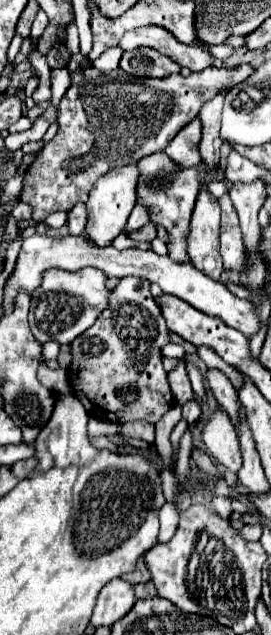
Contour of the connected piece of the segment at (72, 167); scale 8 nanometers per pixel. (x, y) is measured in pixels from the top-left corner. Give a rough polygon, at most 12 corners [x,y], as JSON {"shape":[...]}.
{"shape":[[253,65],[71,73],[25,175],[33,219],[163,151]]}

